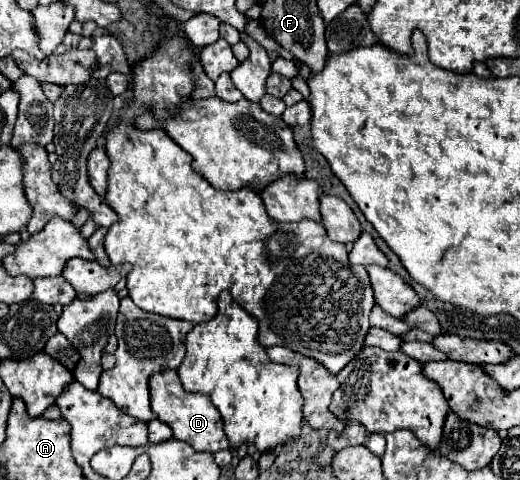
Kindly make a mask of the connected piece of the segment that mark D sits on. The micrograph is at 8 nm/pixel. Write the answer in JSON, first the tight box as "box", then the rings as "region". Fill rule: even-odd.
{"box":[150,369,230,453],"region":[[[166,369],[150,375],[150,403],[156,417],[166,425],[170,425],[170,429],[174,431],[174,439],[192,445],[196,451],[208,451],[208,453],[216,453],[220,449],[230,447],[228,437],[222,429],[220,413],[216,411],[216,407],[212,407],[212,401],[206,395],[184,391],[178,373],[174,369]]]}

